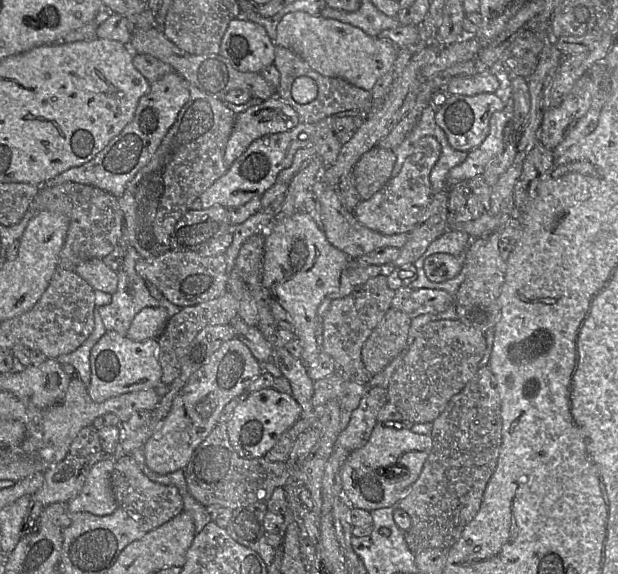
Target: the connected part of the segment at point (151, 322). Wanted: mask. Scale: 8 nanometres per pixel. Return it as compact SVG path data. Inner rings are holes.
M145 307L134 317L126 337L133 341L155 339L163 332L169 318L163 307Z

